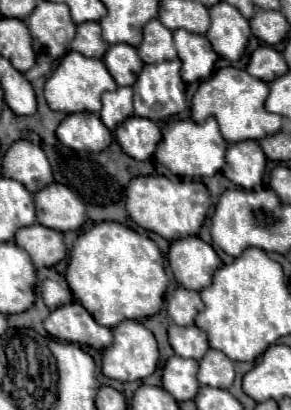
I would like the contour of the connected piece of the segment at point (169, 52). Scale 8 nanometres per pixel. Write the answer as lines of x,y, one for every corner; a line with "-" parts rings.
158,19
144,25
144,39
138,47
138,55
144,63
160,63
166,59
176,59
172,31
166,29

